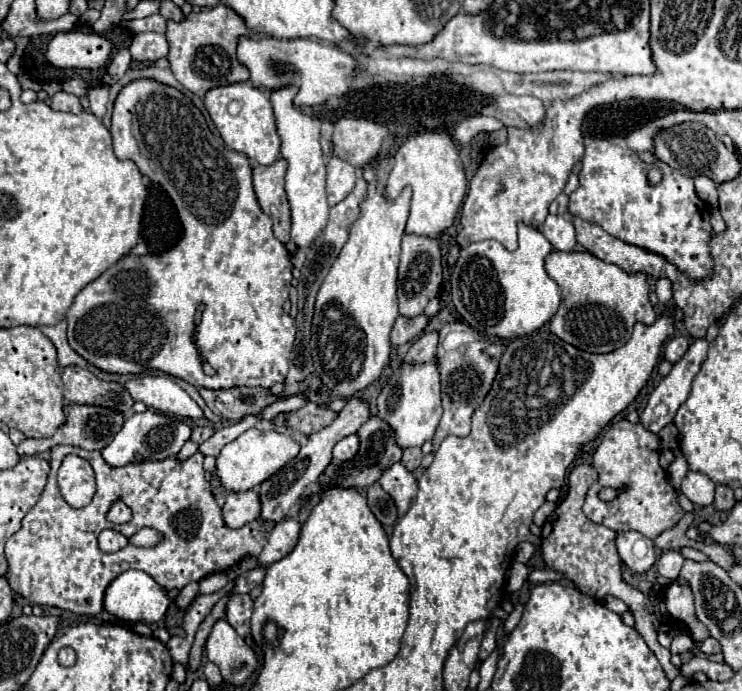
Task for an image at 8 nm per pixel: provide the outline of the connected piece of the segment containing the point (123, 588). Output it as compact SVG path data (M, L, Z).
M124 571L112 585L108 585L108 593L104 597L104 607L108 613L124 619L124 621L146 621L146 623L158 623L166 617L168 607L172 605L172 599L168 597L166 589L160 587L148 573L144 571Z

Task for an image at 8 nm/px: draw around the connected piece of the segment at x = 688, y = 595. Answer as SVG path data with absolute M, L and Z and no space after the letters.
M670 583L664 589L664 597L662 597L664 605L666 605L666 613L672 621L680 621L686 625L686 629L690 631L694 643L702 643L704 639L710 637L708 627L698 621L696 613L694 613L694 595L692 589L688 585L680 585L680 583Z

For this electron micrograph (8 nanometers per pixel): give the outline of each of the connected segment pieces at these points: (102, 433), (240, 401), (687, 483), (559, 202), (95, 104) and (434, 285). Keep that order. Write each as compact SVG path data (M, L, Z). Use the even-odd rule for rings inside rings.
M68 403L68 405L64 405L64 413L66 413L66 423L52 437L48 437L48 439L24 439L18 445L18 453L20 455L38 455L38 453L52 449L54 445L74 445L74 447L82 447L88 451L94 451L94 449L102 451L124 425L124 413L114 411L110 407Z
M200 387L198 393L206 401L206 405L214 411L214 415L228 421L240 421L250 413L258 415L266 405L276 401L276 397L262 387L234 387L220 391Z
M688 471L688 475L682 481L682 493L698 507L708 507L714 501L714 483L704 475L696 471Z
M560 193L552 203L550 203L550 213L552 215L566 215L568 213L568 195Z
M94 87L90 89L88 93L88 99L90 99L90 111L96 115L96 117L104 117L106 113L106 101L108 101L108 89L106 87Z
M404 235L400 267L398 267L398 307L400 315L416 317L438 295L442 285L442 253L440 243L434 237Z

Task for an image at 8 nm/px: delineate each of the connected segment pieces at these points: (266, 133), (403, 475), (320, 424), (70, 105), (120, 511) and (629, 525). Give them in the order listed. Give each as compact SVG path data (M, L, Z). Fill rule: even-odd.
M250 83L216 87L216 89L210 89L206 93L204 105L206 105L216 129L220 131L220 137L224 139L224 143L230 149L250 155L250 159L254 159L258 165L264 165L264 167L272 165L278 159L280 139L276 133L276 123L274 123L270 99L262 89L258 89ZM232 101L238 101L238 107L240 107L238 115L230 115L230 103Z
M402 463L390 465L380 477L380 485L386 493L392 495L392 499L396 501L398 513L402 517L408 511L408 507L412 505L412 501L416 497L416 489L418 489L412 471L408 471Z
M306 401L306 405L302 409L288 413L286 425L288 425L288 429L294 429L294 431L310 437L312 433L318 433L320 429L332 425L332 421L336 417L338 417L338 413L328 409L326 405Z
M56 93L52 99L50 99L50 107L54 111L68 111L68 113L80 113L82 107L80 107L80 101L76 95L70 95L70 93Z
M116 503L116 505L112 505L112 509L108 511L108 519L112 521L112 523L126 523L126 521L130 521L130 509L124 505L124 503Z
M620 419L618 423L610 425L592 459L592 467L598 471L598 481L588 489L584 503L586 517L594 523L606 525L612 531L638 531L652 541L664 531L676 527L684 511L676 501L676 493L666 477L666 471L658 463L658 455L658 437L646 431L640 423L628 423L626 419ZM622 485L626 485L628 491L618 495L614 501L604 503L598 499L598 491L602 487Z

